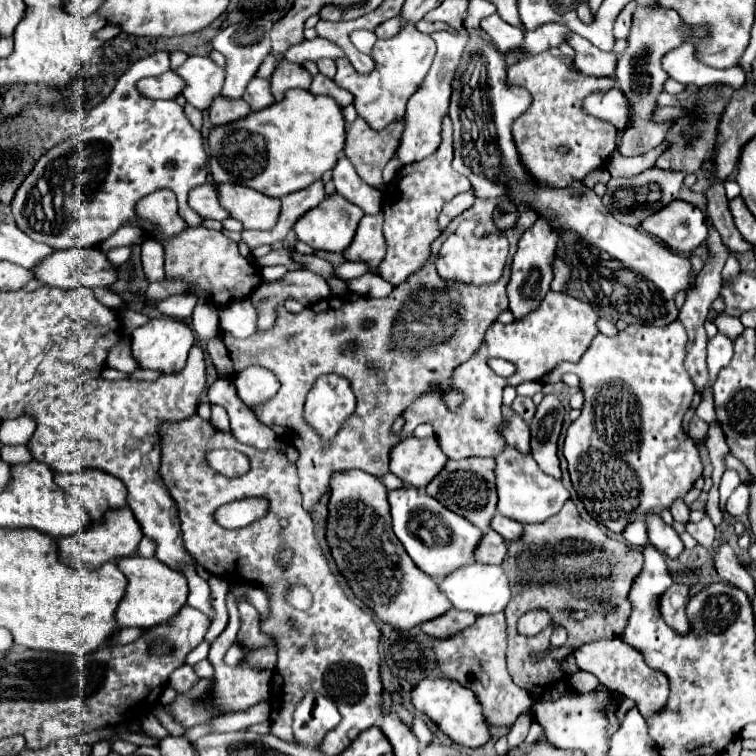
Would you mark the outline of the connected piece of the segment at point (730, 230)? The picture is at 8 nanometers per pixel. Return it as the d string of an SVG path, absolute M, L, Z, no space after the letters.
M715 180L715 184L711 184L711 188L707 188L707 192L703 192L703 194L707 198L707 218L717 228L717 232L721 234L723 244L727 244L727 248L731 252L751 250L753 246L743 240L743 236L739 234L739 230L733 224L733 218L731 218L729 208L727 208L729 200L725 196L723 182Z

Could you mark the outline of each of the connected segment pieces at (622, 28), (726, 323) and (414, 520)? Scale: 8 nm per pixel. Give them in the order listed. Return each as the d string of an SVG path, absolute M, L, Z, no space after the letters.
M629 2L621 14L617 16L617 22L615 22L615 30L613 30L613 36L615 38L627 38L629 30L631 30L631 20L633 20L633 12L635 12L637 4L635 2Z
M719 314L719 316L715 318L715 324L717 324L719 332L725 334L727 338L731 338L731 340L735 340L735 336L745 328L739 318L733 318L733 316L729 316L729 314Z
M403 486L397 490L389 490L387 494L393 518L393 532L401 540L403 548L411 556L411 560L431 578L443 578L449 572L475 562L473 548L481 540L481 530L475 528L469 520L457 516L447 510L435 498L427 496L423 490L413 486Z

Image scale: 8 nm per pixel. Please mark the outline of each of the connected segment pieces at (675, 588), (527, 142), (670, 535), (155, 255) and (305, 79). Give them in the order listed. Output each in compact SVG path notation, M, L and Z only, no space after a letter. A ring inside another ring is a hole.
M671 584L671 588L659 596L659 612L663 620L679 634L689 632L685 616L687 600L689 600L689 588L683 584Z
M543 52L507 68L509 82L525 86L533 96L529 112L515 122L515 140L519 154L521 158L525 158L525 164L537 178L547 178L547 182L561 186L575 176L583 178L591 170L603 166L615 150L617 134L617 128L611 122L591 116L583 110L583 100L589 94L607 92L615 86L615 82L609 78L575 74L569 70L569 64L569 58L555 58L549 52ZM561 144L565 144L565 152L559 152Z
M649 514L649 516L645 518L645 522L647 522L647 528L649 528L649 542L651 542L659 552L663 552L665 556L669 556L671 560L679 558L681 552L685 550L679 534L677 534L671 526L663 524L661 516L657 516L657 514Z
M145 240L141 244L141 260L143 260L143 272L149 282L161 282L165 278L163 248L157 242Z
M281 60L271 76L271 92L275 96L275 100L281 100L283 94L291 88L309 88L311 84L311 74L299 66L299 64L291 64L289 60Z

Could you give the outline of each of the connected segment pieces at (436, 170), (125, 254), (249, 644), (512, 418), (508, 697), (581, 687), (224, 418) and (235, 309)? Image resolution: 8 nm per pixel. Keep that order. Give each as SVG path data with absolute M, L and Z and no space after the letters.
M443 120L443 134L439 148L431 154L429 160L413 162L403 166L395 178L387 184L383 192L383 214L385 214L385 242L387 242L387 254L383 258L383 264L379 264L379 276L387 282L401 284L407 280L409 274L423 268L423 264L431 256L431 244L441 234L437 226L437 216L451 198L455 198L461 192L467 192L471 188L469 180L455 172L451 168L453 160L453 138L451 138L451 120Z
M111 248L111 250L107 250L105 252L105 256L107 256L107 260L113 264L113 266L119 266L119 264L123 264L127 258L129 258L129 254L131 254L131 250L129 248Z
M243 600L239 602L239 618L241 618L241 626L239 626L237 642L241 644L241 648L261 648L263 644L273 644L273 640L261 634L259 630L259 612Z
M503 406L503 418L505 418L505 426L503 426L503 436L507 440L509 446L517 448L523 454L529 454L531 451L529 440L531 433L527 422L523 422L523 418L515 416L511 406Z
M505 612L479 616L477 622L471 624L471 628L457 632L457 636L433 640L433 650L439 674L447 680L463 684L465 688L477 694L489 726L511 726L517 720L517 716L531 706L531 696L511 680L505 666L507 652Z
M575 672L569 676L569 682L577 692L591 692L597 686L597 676L589 672Z
M211 406L211 424L213 424L215 428L229 430L229 416L227 416L225 408L221 408L221 406Z
M249 298L229 304L219 312L221 330L229 332L233 338L249 338L253 332L257 332L255 322L257 322L257 310Z

